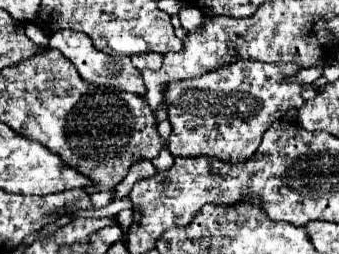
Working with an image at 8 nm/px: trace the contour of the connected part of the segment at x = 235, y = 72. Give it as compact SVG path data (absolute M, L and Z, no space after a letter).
M238 61L232 65L224 65L216 71L210 71L196 79L174 81L166 87L166 105L168 105L168 119L172 123L172 135L168 139L168 149L172 155L182 157L196 157L208 155L218 157L220 161L228 163L242 163L248 161L274 119L280 119L290 107L299 109L304 99L301 96L302 87L298 83L284 83L282 77L290 77L296 73L298 65L288 63L258 63L258 61Z

